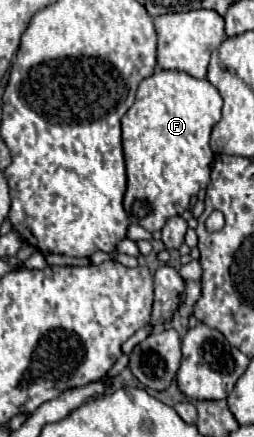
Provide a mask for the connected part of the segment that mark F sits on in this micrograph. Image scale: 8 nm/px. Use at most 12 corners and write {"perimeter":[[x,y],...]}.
{"perimeter":[[156,70],[122,118],[132,224],[156,232],[210,182],[222,98]]}

